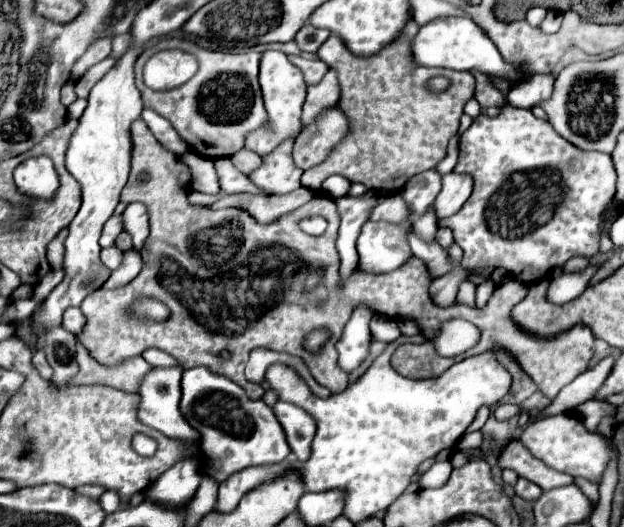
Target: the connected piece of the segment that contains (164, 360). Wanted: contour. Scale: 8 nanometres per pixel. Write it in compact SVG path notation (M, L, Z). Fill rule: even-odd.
M146 349L146 351L142 353L142 357L144 357L150 365L154 365L154 367L170 367L170 365L176 365L174 357L170 357L168 353L164 353L164 351L160 351L160 349Z

